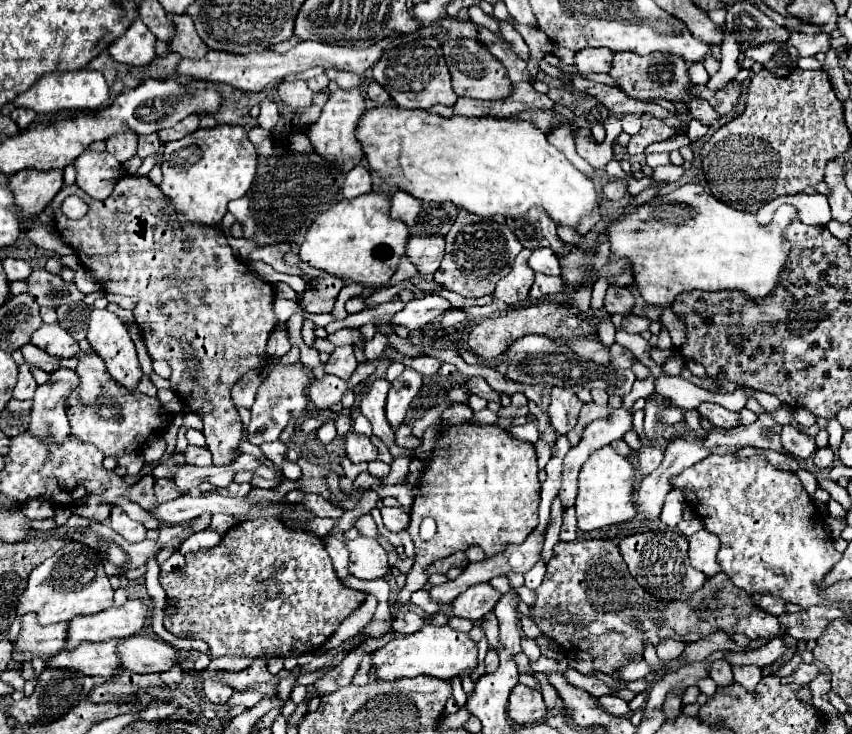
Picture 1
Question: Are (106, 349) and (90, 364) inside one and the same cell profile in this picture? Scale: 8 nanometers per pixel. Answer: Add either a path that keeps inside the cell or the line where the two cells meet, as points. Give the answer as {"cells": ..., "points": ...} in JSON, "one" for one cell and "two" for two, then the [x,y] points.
{"cells":"two","points":[[93,351],[103,359],[111,377],[117,383],[126,387],[127,391],[135,392],[136,390]]}

